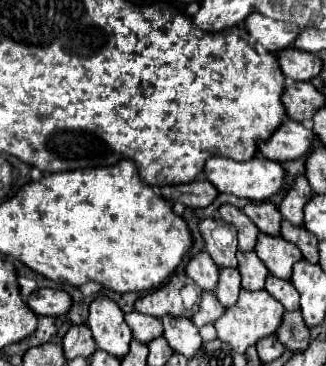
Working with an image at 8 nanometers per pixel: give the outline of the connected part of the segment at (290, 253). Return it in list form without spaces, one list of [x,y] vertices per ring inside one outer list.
[[[265,233],[259,235],[255,253],[267,265],[269,273],[279,279],[291,279],[293,265],[303,259],[301,251],[293,243],[285,241],[283,237],[271,237]]]

